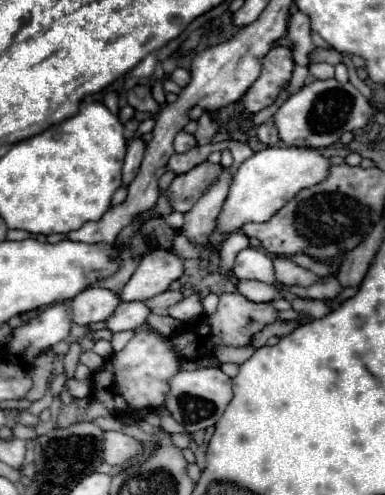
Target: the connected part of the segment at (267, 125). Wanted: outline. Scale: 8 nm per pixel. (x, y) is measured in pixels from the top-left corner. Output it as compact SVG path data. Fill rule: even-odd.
M270 117L270 119L264 121L262 125L258 125L258 139L260 139L262 143L266 143L266 145L278 145L278 143L280 143L274 117Z

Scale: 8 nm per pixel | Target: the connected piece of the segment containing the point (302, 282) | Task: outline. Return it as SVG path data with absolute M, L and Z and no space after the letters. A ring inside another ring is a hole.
M276 257L274 259L274 271L276 271L278 283L282 283L282 285L310 287L312 283L318 281L318 277L312 271L308 271L308 269L296 265L296 263L292 263L286 257Z

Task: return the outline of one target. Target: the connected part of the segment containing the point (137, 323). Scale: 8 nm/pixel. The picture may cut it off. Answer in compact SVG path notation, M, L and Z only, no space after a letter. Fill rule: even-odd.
M132 301L132 303L120 303L116 307L116 311L112 313L112 317L106 321L110 331L136 331L140 329L148 317L150 317L152 309L148 309L148 305L144 301Z

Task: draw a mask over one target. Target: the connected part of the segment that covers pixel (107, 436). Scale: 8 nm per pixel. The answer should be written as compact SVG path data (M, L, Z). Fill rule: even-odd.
M104 431L102 437L102 459L108 465L124 465L140 451L136 439L120 433L120 431Z

